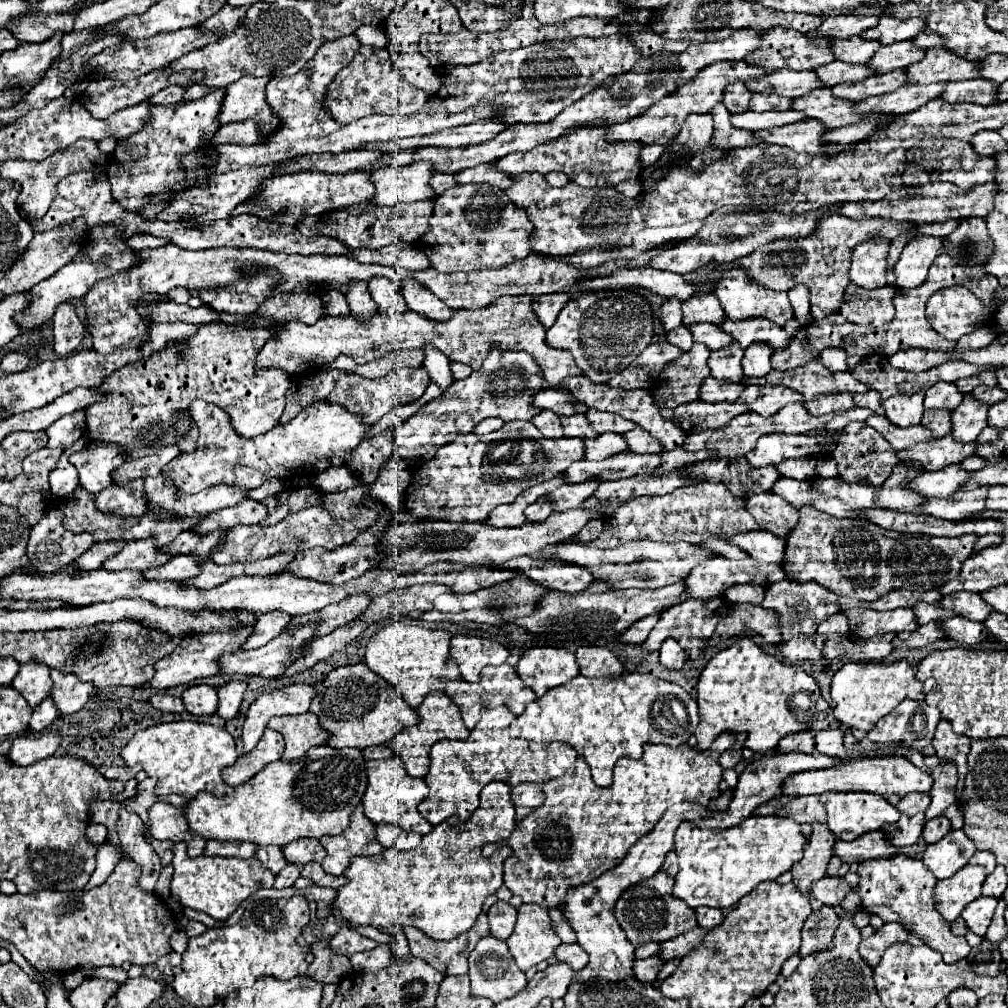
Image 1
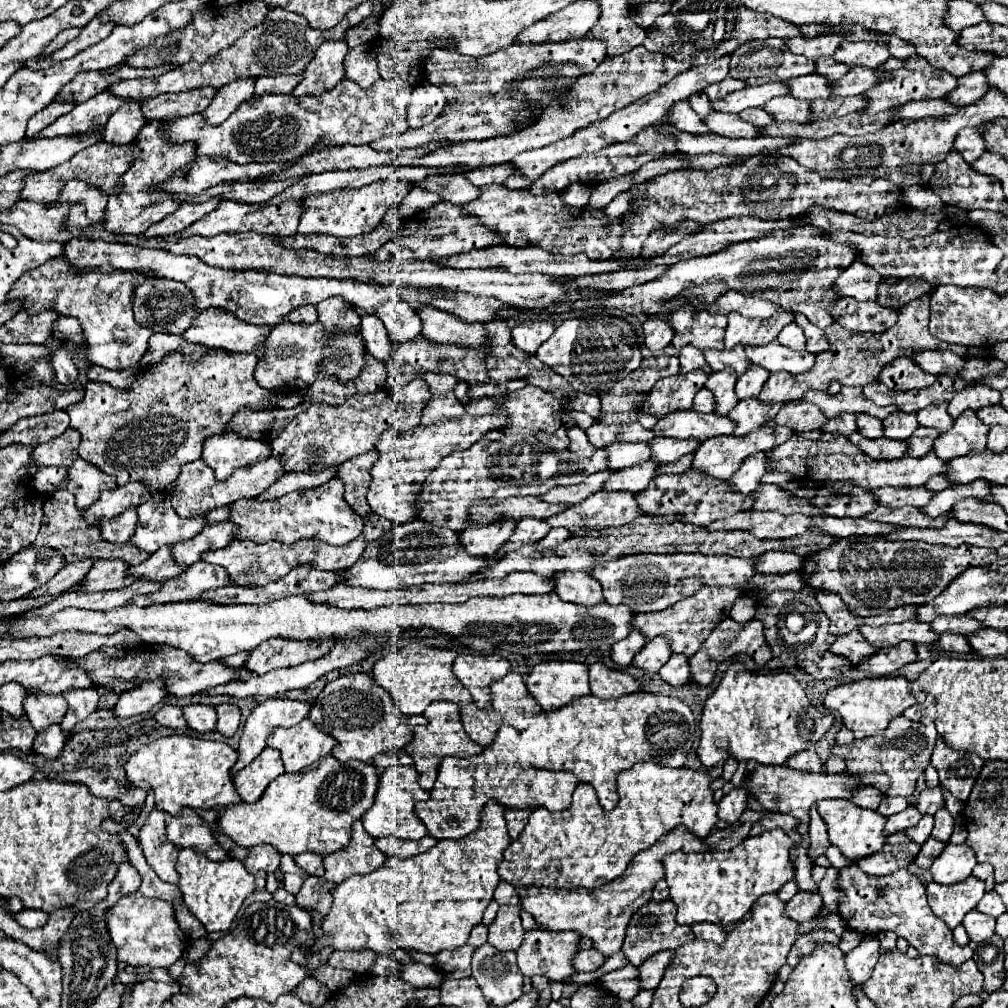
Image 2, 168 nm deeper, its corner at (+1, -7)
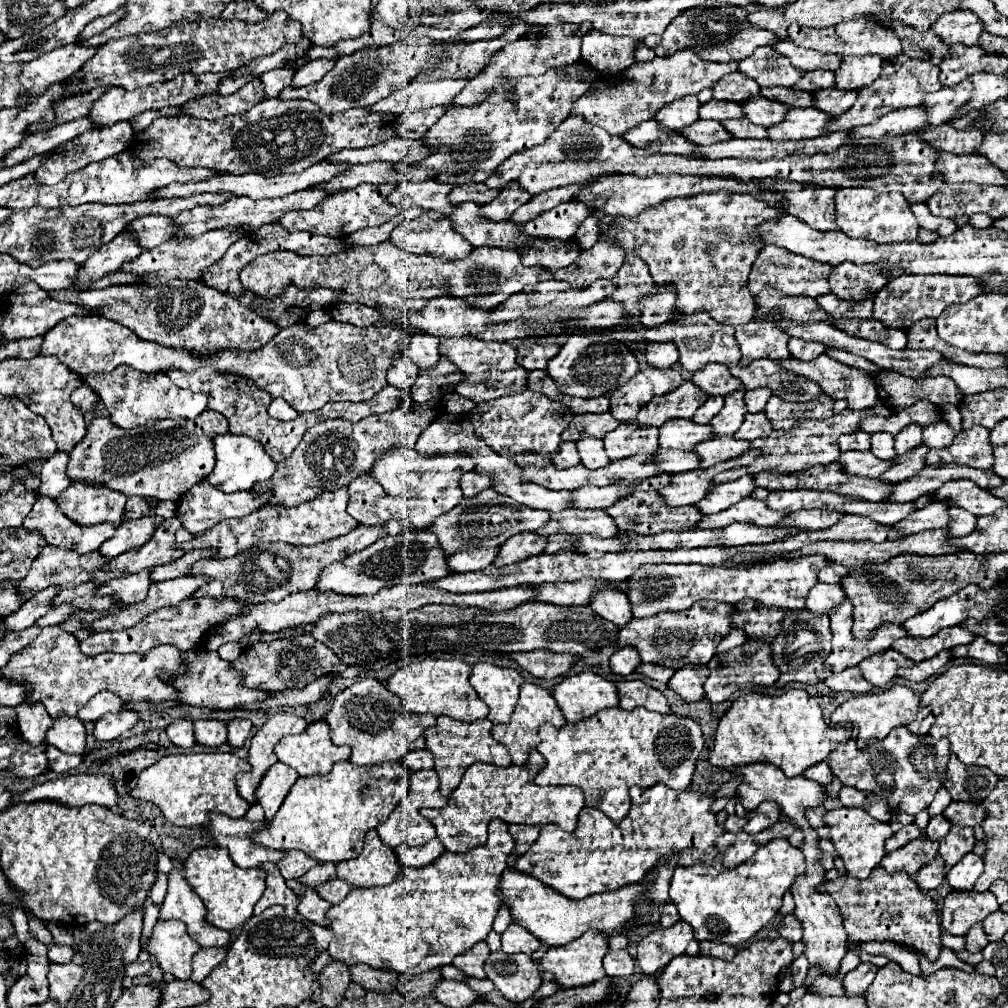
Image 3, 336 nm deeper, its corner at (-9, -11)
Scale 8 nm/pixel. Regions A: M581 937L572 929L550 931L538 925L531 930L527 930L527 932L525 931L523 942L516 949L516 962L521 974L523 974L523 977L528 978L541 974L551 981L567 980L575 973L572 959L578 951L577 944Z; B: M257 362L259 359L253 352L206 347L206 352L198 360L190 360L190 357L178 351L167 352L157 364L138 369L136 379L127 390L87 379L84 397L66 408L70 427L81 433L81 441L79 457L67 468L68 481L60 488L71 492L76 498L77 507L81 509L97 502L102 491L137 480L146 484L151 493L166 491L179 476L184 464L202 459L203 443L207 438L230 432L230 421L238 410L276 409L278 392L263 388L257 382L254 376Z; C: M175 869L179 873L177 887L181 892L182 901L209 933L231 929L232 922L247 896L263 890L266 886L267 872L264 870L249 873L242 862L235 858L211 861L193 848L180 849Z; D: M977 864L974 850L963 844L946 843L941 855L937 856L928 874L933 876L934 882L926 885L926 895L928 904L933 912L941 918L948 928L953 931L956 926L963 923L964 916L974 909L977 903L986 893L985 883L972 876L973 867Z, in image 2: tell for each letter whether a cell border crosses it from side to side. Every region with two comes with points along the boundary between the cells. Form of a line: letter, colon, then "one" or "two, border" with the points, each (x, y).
A: one
B: two, border (79, 457), (87, 459), (106, 473), (109, 473), (118, 484)
C: one
D: two, border (971, 875), (956, 883), (941, 884), (934, 881)

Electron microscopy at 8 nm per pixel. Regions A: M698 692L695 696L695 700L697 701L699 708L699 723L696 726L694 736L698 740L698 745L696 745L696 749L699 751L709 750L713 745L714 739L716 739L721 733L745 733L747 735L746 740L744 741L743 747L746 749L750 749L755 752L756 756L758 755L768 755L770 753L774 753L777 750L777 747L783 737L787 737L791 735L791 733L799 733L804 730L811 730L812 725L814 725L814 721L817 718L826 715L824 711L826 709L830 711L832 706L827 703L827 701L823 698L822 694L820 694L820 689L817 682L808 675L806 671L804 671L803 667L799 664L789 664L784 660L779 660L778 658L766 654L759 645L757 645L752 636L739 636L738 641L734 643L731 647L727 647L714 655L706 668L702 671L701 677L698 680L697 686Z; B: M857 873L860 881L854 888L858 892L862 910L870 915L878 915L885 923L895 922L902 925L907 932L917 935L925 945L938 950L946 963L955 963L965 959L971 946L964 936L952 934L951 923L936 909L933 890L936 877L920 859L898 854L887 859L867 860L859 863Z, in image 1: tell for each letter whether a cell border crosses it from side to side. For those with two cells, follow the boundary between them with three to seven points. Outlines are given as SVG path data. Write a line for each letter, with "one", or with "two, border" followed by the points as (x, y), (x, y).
A: one
B: one

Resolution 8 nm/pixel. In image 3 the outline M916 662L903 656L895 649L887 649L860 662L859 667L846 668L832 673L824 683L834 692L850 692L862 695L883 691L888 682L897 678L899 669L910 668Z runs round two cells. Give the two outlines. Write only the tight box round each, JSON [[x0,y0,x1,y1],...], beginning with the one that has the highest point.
[[858,649,915,691],[824,667,877,695]]

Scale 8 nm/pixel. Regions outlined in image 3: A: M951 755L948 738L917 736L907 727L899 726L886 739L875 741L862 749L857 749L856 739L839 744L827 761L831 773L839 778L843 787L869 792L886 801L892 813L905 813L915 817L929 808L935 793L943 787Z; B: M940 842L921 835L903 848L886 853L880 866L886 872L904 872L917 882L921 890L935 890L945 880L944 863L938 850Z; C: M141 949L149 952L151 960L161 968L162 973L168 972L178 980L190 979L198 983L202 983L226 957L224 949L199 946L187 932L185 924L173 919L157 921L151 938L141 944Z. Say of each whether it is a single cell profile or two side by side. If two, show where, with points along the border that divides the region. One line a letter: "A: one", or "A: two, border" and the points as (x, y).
A: one
B: two, border (937, 854), (925, 865), (912, 877)
C: two, border (201, 947), (192, 957), (190, 978)

